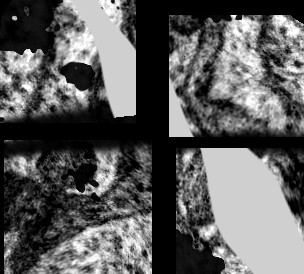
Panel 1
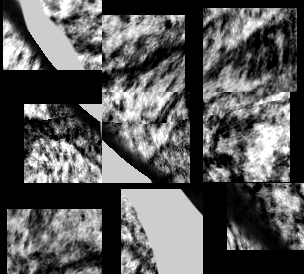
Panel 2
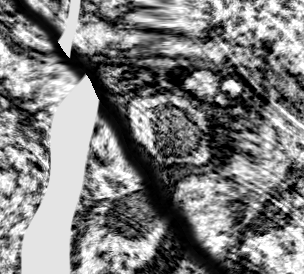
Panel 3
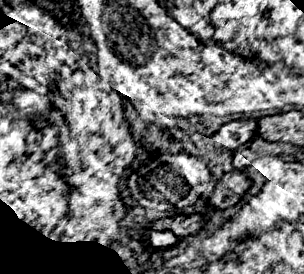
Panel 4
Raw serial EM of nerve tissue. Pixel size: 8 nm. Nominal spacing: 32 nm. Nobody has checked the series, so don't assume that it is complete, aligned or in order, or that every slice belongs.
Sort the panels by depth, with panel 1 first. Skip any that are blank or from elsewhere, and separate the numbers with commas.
1, 2, 4, 3

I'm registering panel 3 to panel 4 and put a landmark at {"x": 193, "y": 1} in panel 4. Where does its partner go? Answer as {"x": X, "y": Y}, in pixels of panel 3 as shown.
{"x": 30, "y": 200}

